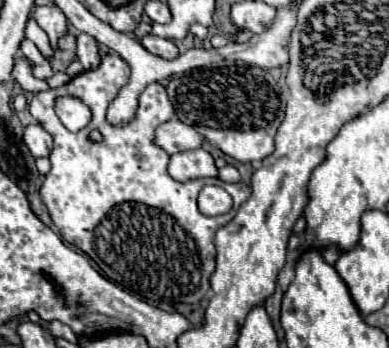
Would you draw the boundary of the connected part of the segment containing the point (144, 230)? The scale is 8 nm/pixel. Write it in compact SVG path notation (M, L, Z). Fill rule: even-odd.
M106 53L98 67L72 77L66 85L58 89L48 89L34 95L34 99L30 101L30 113L54 137L54 149L50 151L52 169L48 171L46 181L40 187L40 197L46 203L50 217L54 225L58 227L60 235L64 235L64 239L70 245L82 249L90 259L94 259L96 265L104 271L104 275L110 281L118 283L128 293L138 295L140 299L148 303L170 303L170 305L198 303L208 293L210 289L208 279L216 267L214 235L222 225L226 225L236 215L238 207L250 197L250 187L244 181L226 183L218 177L180 183L168 175L170 155L154 143L156 141L154 131L158 125L174 119L176 109L168 99L166 87L160 83L152 83L144 89L144 93L140 95L140 107L138 107L136 119L132 123L124 127L112 127L106 121L106 109L108 109L108 103L118 93L118 89L124 87L124 83L128 83L128 77L130 77L128 63L118 53ZM70 93L74 97L80 97L92 109L90 125L86 125L78 133L70 133L54 113L54 99L60 95L70 95ZM90 129L100 129L102 141L92 141ZM206 183L220 185L232 195L234 205L230 213L218 215L218 217L206 217L198 211L196 197Z

